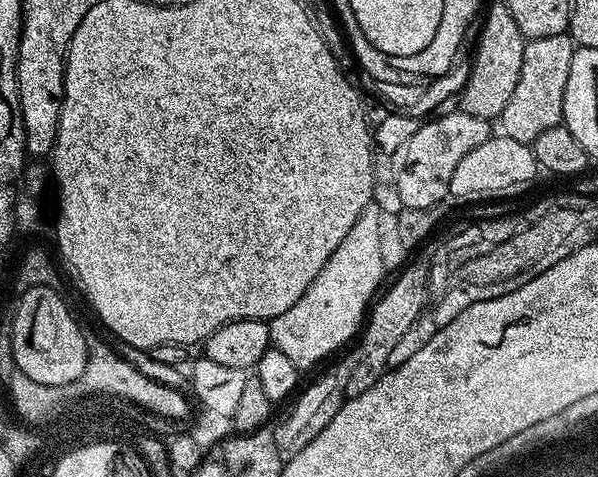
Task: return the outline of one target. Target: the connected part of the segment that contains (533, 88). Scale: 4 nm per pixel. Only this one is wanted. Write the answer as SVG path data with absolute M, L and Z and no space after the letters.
M570 34L553 37L527 39L523 45L521 57L521 77L509 105L505 105L497 123L501 125L502 134L513 141L531 145L541 133L562 124L563 106L565 105L565 81L569 81L569 65L573 65L573 53L577 44Z

